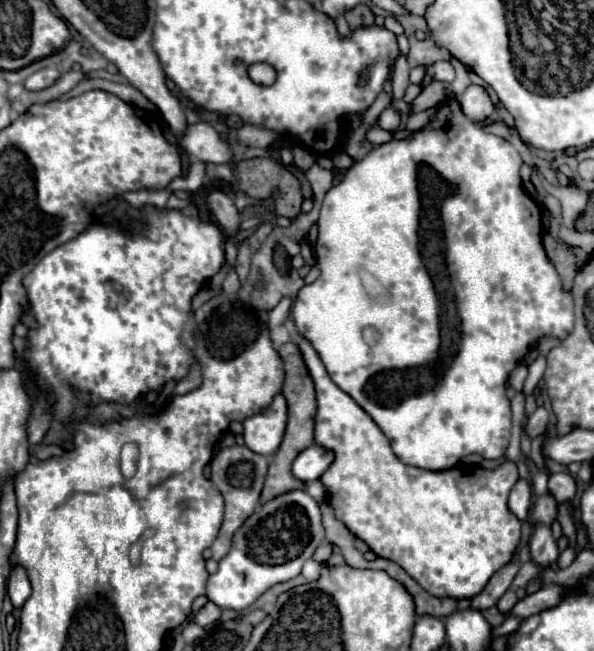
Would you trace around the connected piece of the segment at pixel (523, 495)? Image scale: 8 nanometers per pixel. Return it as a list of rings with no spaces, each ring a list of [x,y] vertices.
[[[519,479],[515,483],[515,487],[511,489],[509,495],[509,509],[521,519],[527,519],[529,513],[529,505],[531,505],[531,483],[527,479]]]

